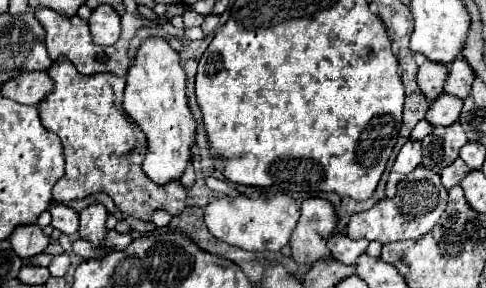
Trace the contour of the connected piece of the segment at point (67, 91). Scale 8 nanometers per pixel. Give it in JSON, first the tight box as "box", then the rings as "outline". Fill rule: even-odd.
{"box":[39,59,187,221],"outline":[[[65,59],[61,63],[53,63],[47,73],[55,81],[55,89],[39,105],[39,115],[43,127],[61,139],[67,165],[65,175],[53,187],[53,199],[67,203],[95,193],[107,193],[123,215],[131,215],[141,221],[151,221],[157,209],[179,215],[185,209],[187,189],[179,181],[157,185],[145,177],[141,169],[147,139],[123,109],[125,77],[117,77],[113,73],[85,77]]]}

